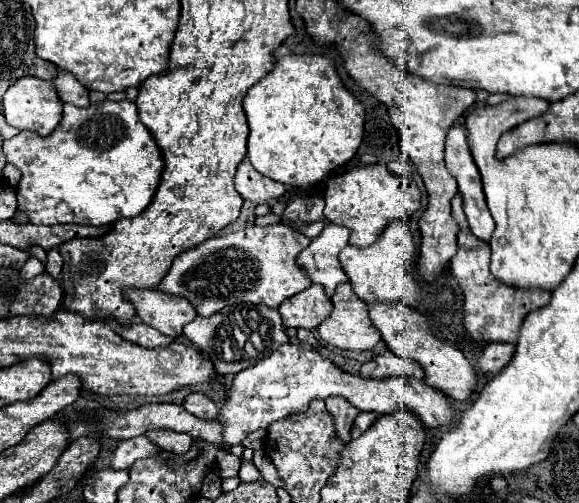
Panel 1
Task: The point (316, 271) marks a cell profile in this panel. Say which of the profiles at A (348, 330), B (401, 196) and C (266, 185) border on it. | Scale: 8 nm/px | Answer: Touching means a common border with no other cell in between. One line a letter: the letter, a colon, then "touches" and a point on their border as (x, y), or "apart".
A: touches (337, 285)
B: touches (341, 225)
C: apart

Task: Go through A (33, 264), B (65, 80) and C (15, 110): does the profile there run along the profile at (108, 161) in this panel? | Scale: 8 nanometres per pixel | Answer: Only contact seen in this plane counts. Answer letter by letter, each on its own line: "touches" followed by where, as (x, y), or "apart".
A: apart
B: touches (76, 105)
C: touches (51, 131)

